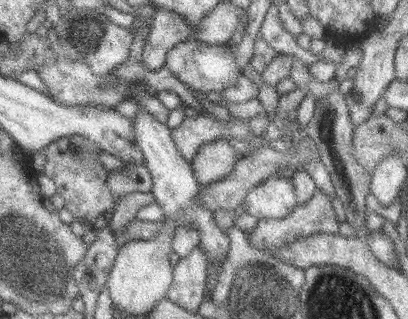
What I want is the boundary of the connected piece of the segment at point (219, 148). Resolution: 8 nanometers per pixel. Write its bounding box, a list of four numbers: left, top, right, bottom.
[189,140,238,188]

